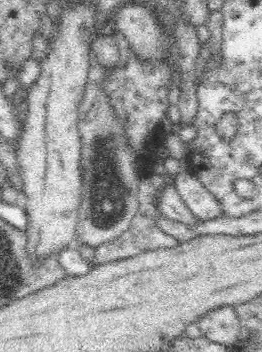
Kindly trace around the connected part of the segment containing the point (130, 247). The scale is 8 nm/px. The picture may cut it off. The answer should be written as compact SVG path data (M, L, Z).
M153 172L140 178L139 191L137 194L139 209L135 213L128 230L125 230L118 238L102 244L95 249L93 262L96 262L96 265L104 265L121 259L133 258L138 254L150 250L172 249L178 245L178 240L166 234L160 228L160 225L156 223L158 216L161 216L160 211L158 211L158 196L160 196L162 188L164 188L169 181L171 181L171 179Z

